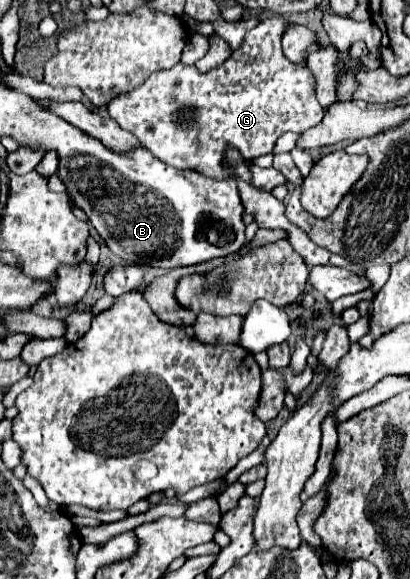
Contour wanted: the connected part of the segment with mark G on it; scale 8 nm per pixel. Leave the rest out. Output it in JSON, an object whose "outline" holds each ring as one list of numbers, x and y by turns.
{"outline":[[280,17,260,21,242,47,208,73,198,73,194,65,182,63,152,73,144,85,108,103,110,117,166,165,198,169,212,177,232,175,222,165,226,143,232,143,242,157,266,155,286,131,304,133,324,117,324,109,314,97,314,77,282,53,280,37,286,25,290,21]]}

